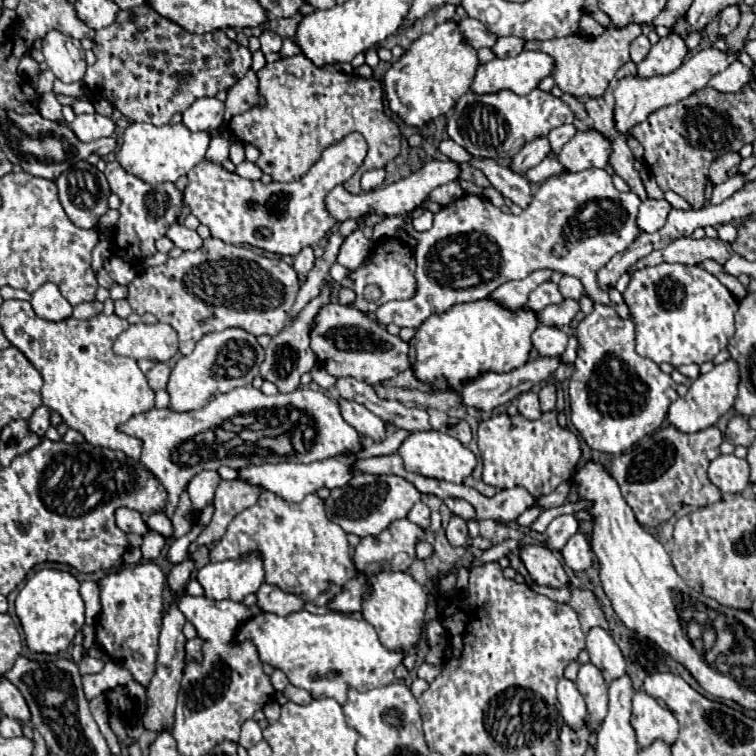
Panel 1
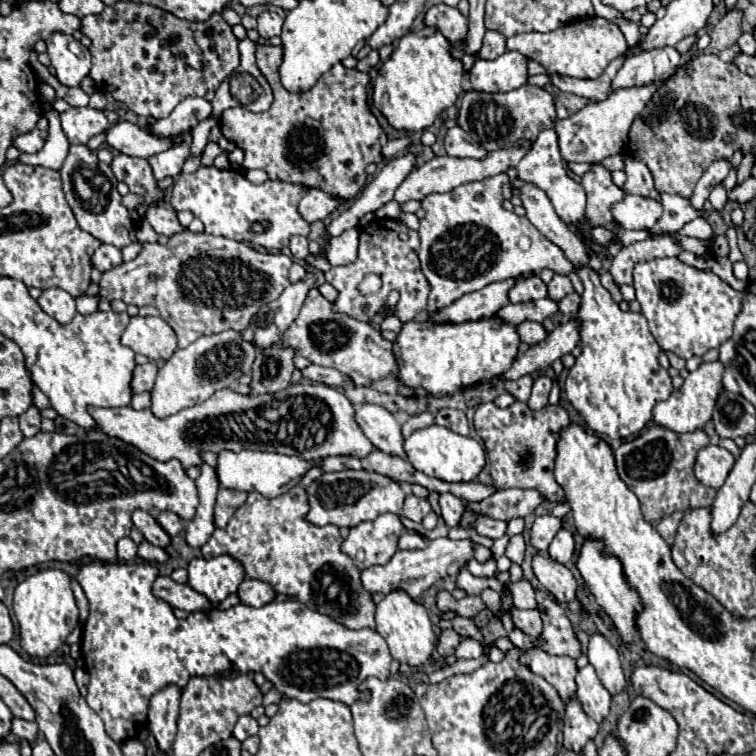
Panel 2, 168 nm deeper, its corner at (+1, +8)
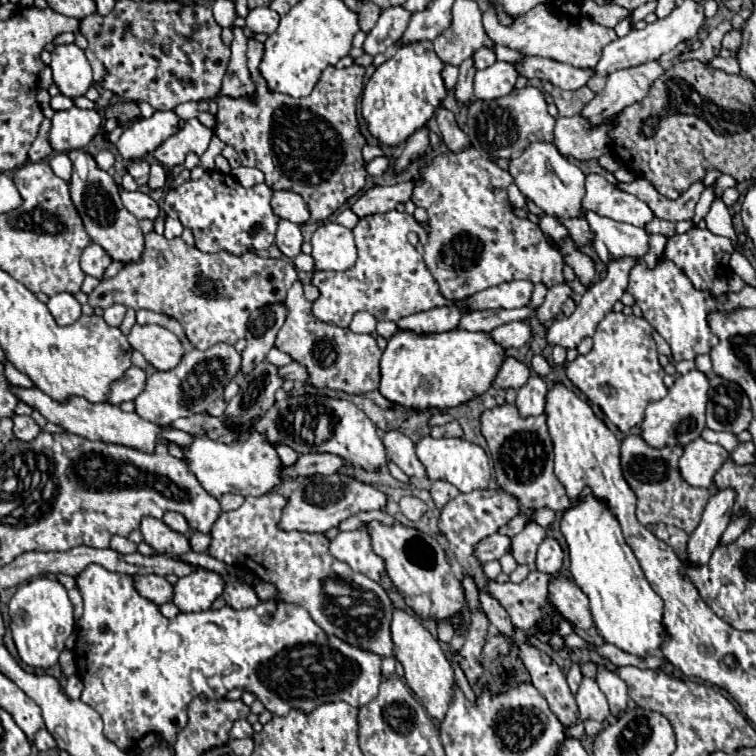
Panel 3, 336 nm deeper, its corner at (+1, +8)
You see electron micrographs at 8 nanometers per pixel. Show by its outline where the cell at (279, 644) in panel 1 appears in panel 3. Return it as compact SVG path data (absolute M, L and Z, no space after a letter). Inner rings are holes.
M90 564L78 574L76 584L84 600L84 614L76 624L78 638L74 648L78 676L84 682L80 700L100 714L104 720L104 736L124 752L132 750L148 732L158 732L170 746L174 746L176 734L188 722L188 704L200 694L210 700L220 700L232 688L244 692L250 690L274 716L286 716L290 710L312 712L320 704L338 700L360 708L378 694L382 680L380 656L322 632L306 608L298 604L260 602L246 610L224 606L220 610L164 618L154 602L136 592L132 576Z

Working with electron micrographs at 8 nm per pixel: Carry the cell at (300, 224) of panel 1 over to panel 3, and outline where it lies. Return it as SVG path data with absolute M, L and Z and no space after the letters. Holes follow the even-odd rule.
M212 170L200 180L186 180L164 198L164 212L178 218L184 228L190 228L196 248L202 252L230 252L234 256L266 250L274 244L278 216L270 208L272 190L266 184L244 188L232 174Z

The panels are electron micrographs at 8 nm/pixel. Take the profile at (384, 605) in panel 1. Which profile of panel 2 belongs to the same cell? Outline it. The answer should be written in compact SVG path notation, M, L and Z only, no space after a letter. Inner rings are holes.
M402 590L388 592L384 600L376 604L376 632L386 640L392 658L398 662L420 666L432 658L436 634L432 630L426 608L420 602L416 602L408 592Z

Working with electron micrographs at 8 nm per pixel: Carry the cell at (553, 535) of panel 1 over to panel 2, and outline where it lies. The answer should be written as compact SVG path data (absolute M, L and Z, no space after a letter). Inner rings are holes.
M552 514L536 518L534 526L532 526L532 546L538 552L546 552L550 546L550 540L558 534L560 528L562 528L562 520Z

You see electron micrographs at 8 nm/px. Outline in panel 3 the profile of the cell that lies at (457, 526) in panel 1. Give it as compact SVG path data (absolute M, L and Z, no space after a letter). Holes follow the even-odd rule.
M436 480L436 482L432 482L430 494L432 494L432 498L434 498L436 506L438 506L438 508L442 508L446 502L450 502L454 496L458 496L458 494L460 494L460 490L458 490L458 488L454 488L450 482Z

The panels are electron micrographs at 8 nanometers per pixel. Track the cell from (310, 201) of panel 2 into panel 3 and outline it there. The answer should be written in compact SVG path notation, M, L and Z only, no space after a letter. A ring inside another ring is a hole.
M290 190L272 192L270 206L272 206L272 210L278 218L286 218L294 224L304 224L310 216L308 206L304 204L304 200L296 192L290 192Z

